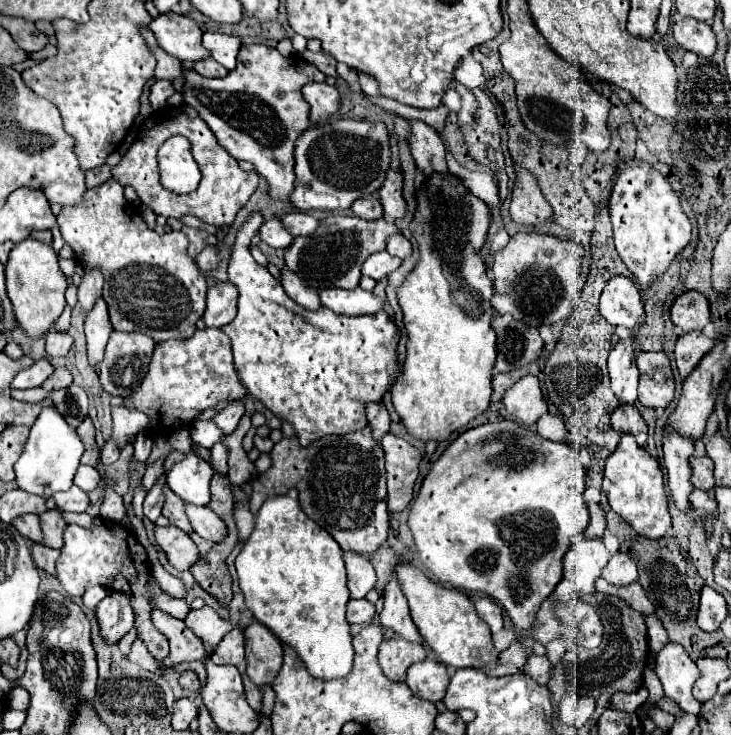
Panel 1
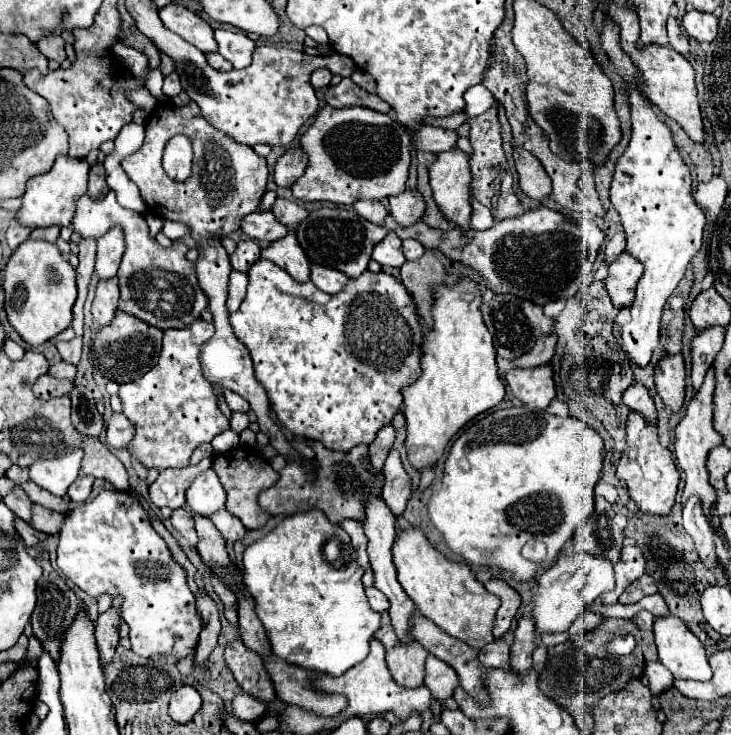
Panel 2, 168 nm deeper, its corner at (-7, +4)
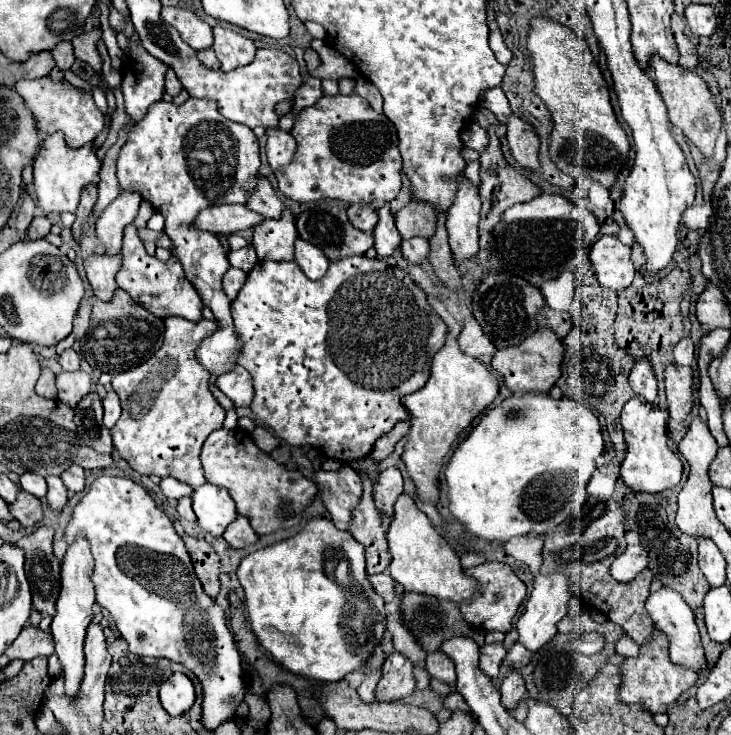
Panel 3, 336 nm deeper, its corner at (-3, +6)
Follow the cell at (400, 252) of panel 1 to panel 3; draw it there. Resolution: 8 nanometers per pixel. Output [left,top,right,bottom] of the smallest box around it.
[402,238,430,264]

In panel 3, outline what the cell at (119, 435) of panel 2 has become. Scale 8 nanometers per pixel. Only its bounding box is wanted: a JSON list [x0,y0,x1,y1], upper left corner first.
[102,390,120,428]

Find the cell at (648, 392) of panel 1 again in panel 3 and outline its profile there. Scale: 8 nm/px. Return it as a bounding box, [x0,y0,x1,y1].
[664,364,694,422]

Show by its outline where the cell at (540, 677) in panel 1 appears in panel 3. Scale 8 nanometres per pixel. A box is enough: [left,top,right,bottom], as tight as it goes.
[502,642,532,670]

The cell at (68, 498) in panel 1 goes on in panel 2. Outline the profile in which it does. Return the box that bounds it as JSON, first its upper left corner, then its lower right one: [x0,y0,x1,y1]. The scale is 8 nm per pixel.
[68,476,94,502]

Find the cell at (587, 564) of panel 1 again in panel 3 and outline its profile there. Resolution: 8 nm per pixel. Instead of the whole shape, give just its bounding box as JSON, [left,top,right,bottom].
[516,574,572,652]

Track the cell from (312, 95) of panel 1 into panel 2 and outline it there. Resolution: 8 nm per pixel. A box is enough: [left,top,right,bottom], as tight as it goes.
[312,70,332,90]

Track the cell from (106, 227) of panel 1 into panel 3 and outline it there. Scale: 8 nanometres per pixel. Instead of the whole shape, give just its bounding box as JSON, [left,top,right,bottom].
[116,224,204,322]

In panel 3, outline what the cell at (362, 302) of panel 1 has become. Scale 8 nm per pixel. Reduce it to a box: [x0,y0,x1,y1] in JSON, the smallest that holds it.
[294,238,328,280]

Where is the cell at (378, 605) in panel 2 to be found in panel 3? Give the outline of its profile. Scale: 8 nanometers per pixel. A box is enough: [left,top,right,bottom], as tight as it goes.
[370,572,398,602]

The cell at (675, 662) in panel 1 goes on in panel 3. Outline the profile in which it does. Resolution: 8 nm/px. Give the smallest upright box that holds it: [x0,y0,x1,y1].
[646,586,706,672]

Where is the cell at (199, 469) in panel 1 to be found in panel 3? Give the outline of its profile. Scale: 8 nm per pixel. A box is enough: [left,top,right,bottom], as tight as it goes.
[192,484,238,538]

